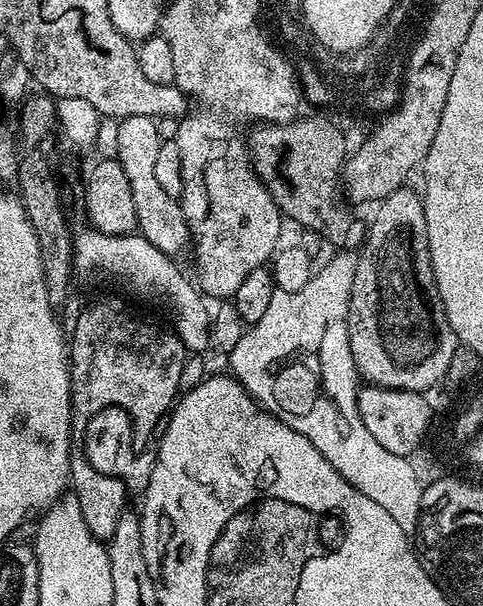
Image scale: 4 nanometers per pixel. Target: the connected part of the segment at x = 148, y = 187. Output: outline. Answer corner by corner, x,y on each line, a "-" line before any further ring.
135,115
124,118
118,125
121,126
117,129
115,160
123,167
127,180
131,182
137,233
144,236
148,242
153,243
159,251
165,252
169,257
180,258
180,253
184,249
186,252
190,248
191,238
187,219
183,219
180,200
167,195
167,191
163,191
163,186
159,184
155,176
155,162
163,140
158,122
151,117

